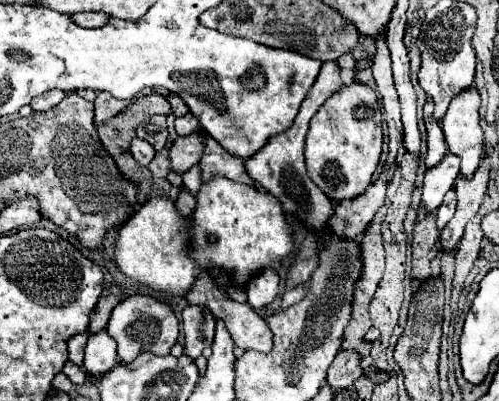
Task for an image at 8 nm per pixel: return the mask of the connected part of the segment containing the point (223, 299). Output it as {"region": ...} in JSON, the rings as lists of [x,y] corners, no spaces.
{"region":[[[205,272],[201,274],[201,280],[195,284],[195,288],[189,292],[187,304],[205,306],[205,308],[209,308],[213,318],[223,320],[235,346],[239,346],[243,350],[257,350],[257,352],[269,352],[273,348],[273,332],[269,330],[269,324],[265,322],[265,318],[259,316],[249,304],[239,304],[239,302],[231,300],[229,294],[225,290],[219,290],[219,286],[213,280],[209,280],[209,276]]]}

